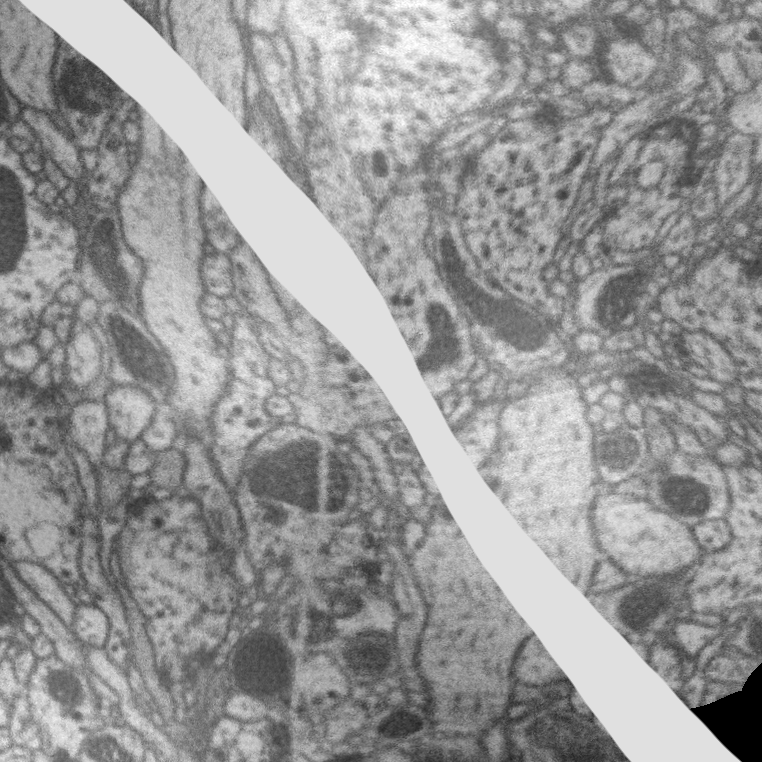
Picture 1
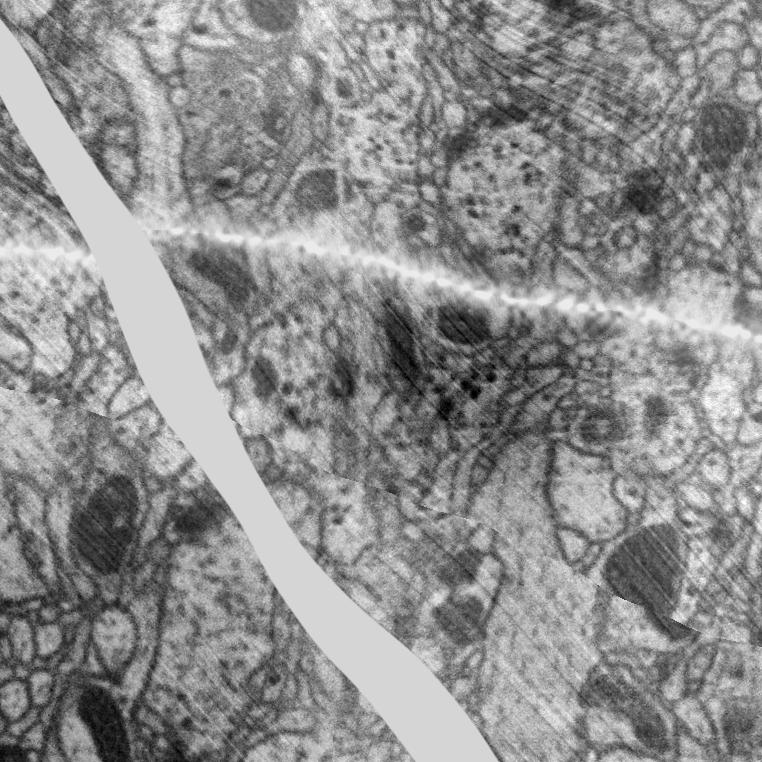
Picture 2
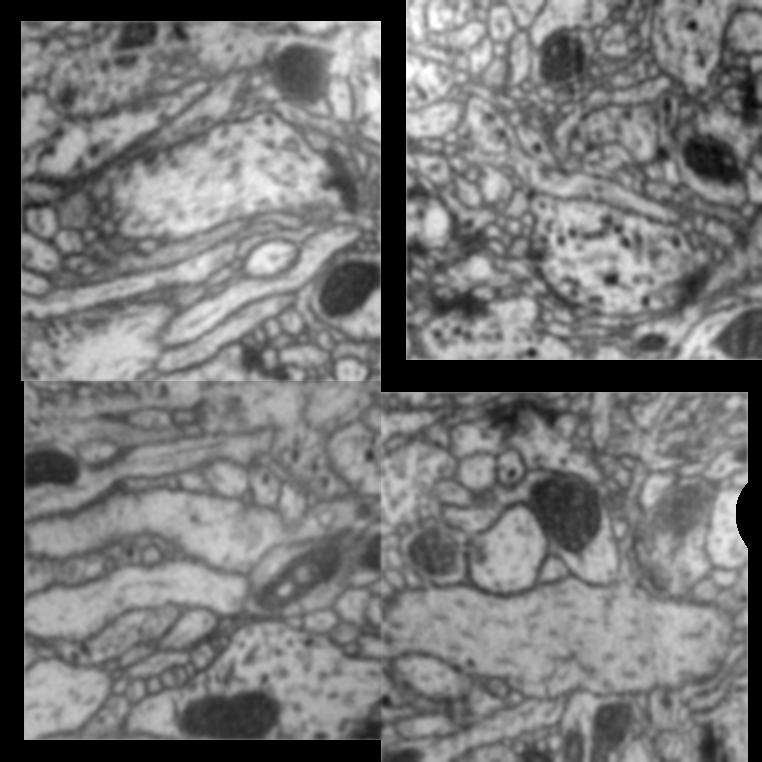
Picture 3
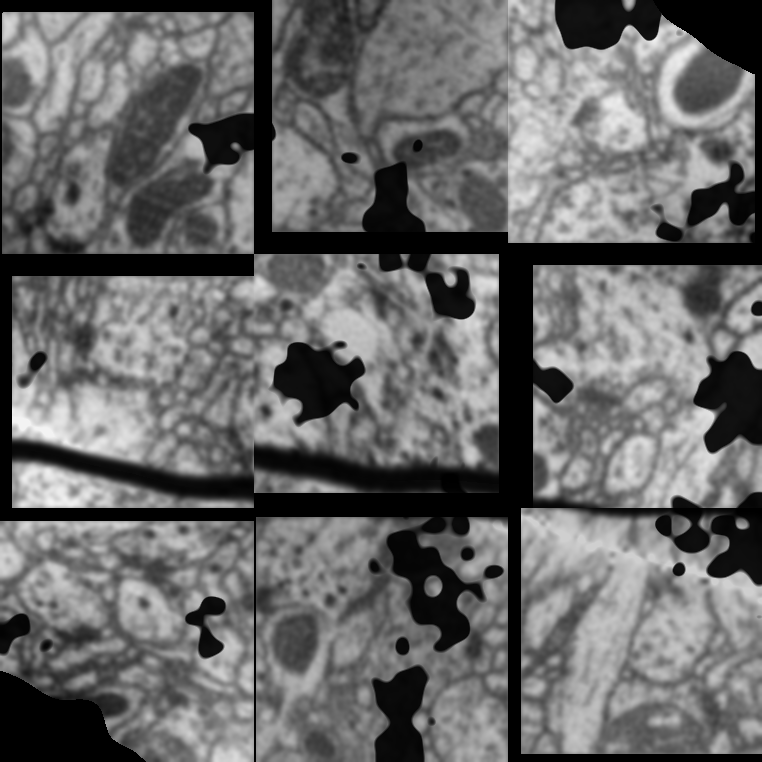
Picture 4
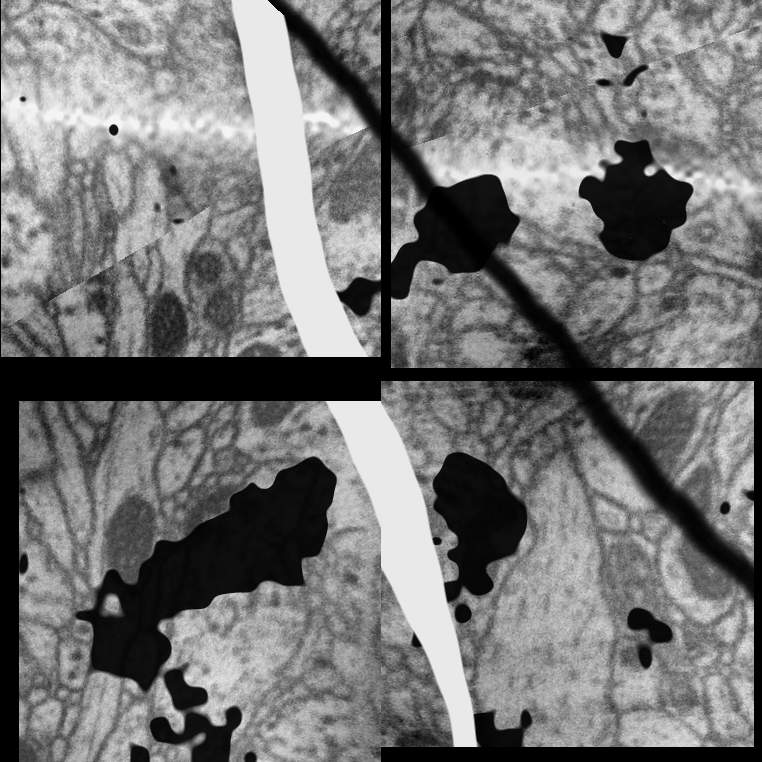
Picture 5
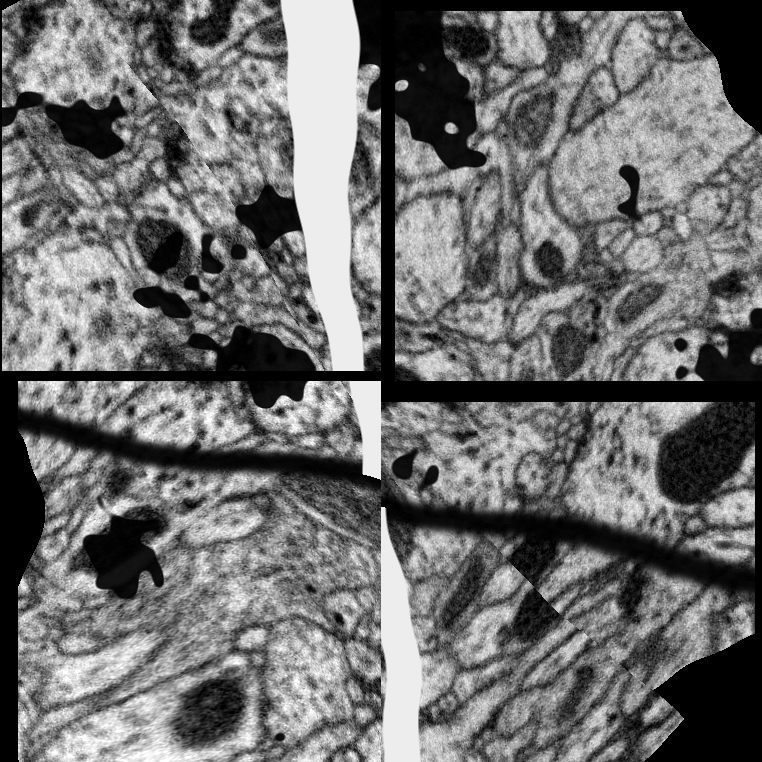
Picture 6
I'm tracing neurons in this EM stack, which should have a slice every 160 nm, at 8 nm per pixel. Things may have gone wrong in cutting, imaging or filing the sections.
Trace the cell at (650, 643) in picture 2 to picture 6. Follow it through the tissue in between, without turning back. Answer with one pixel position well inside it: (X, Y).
(520, 38)

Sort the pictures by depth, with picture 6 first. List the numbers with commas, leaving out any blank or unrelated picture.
6, 4, 5, 2, 3, 1

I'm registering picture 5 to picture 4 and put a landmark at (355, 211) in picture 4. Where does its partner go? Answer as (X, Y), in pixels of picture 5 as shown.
(532, 431)

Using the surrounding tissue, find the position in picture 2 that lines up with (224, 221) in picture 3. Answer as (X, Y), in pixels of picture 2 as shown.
(163, 594)

